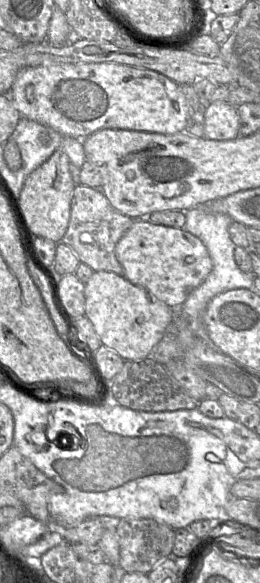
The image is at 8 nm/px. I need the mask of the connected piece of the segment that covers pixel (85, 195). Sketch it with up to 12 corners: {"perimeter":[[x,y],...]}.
{"perimeter":[[77,184],[61,242],[94,271],[124,270],[115,248],[134,219]]}

